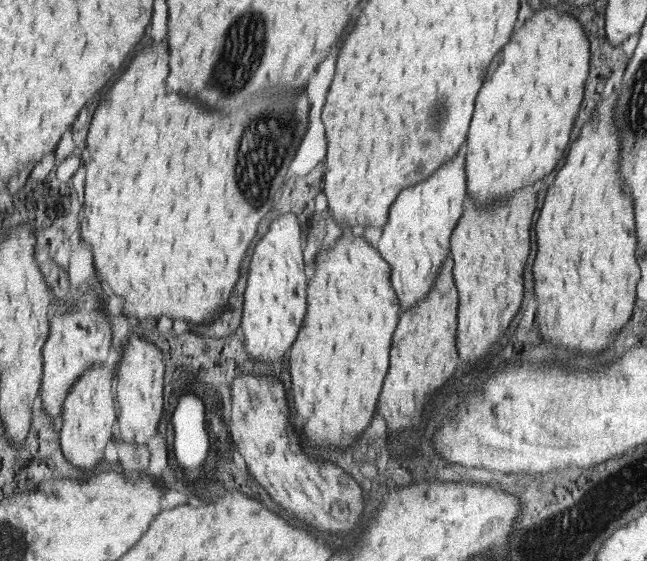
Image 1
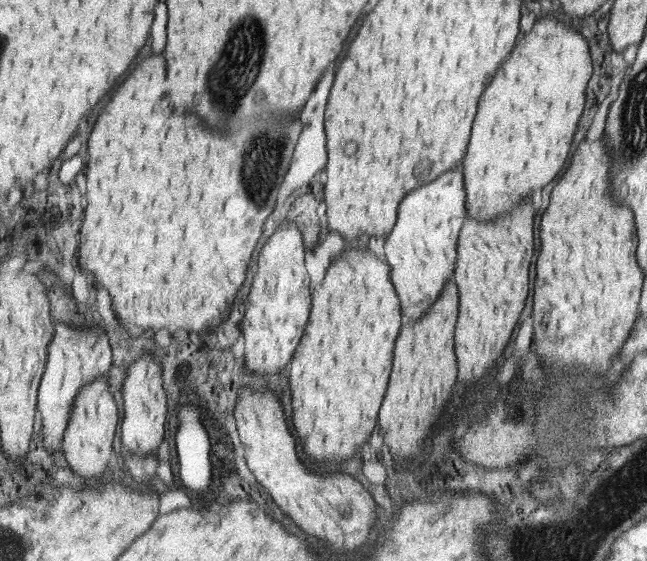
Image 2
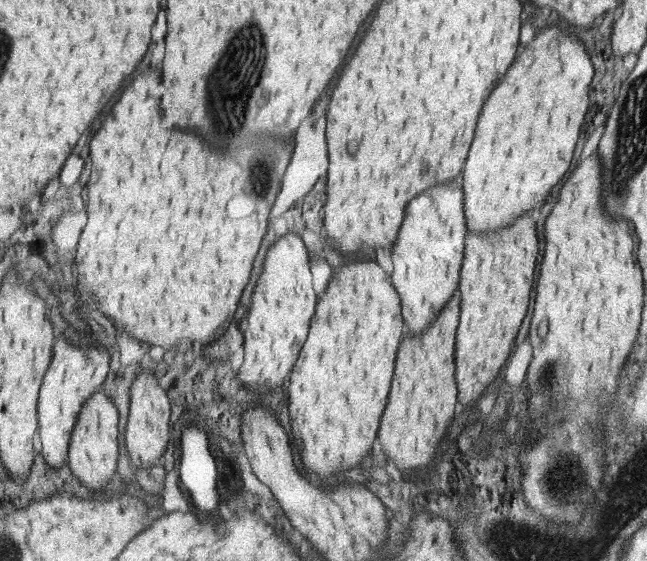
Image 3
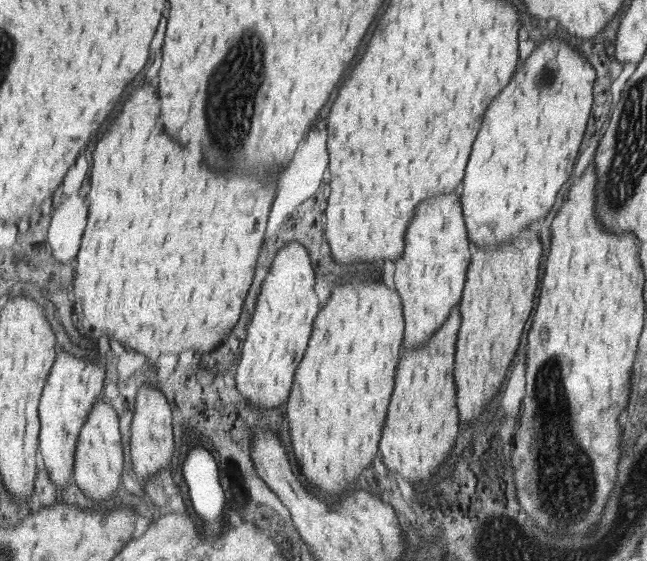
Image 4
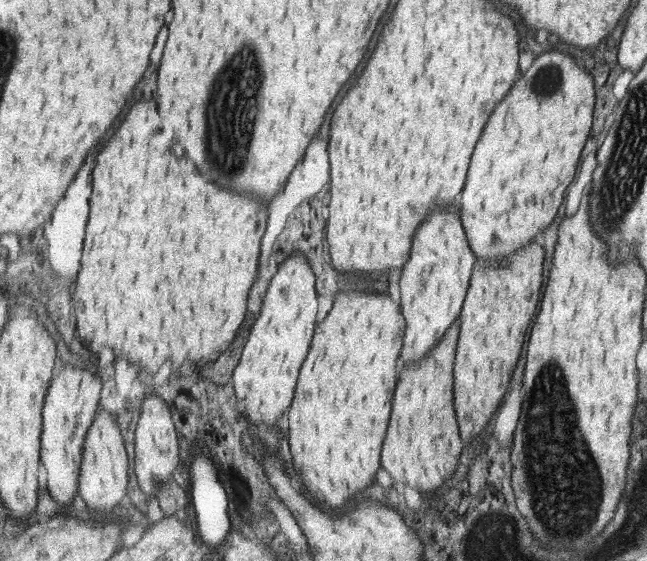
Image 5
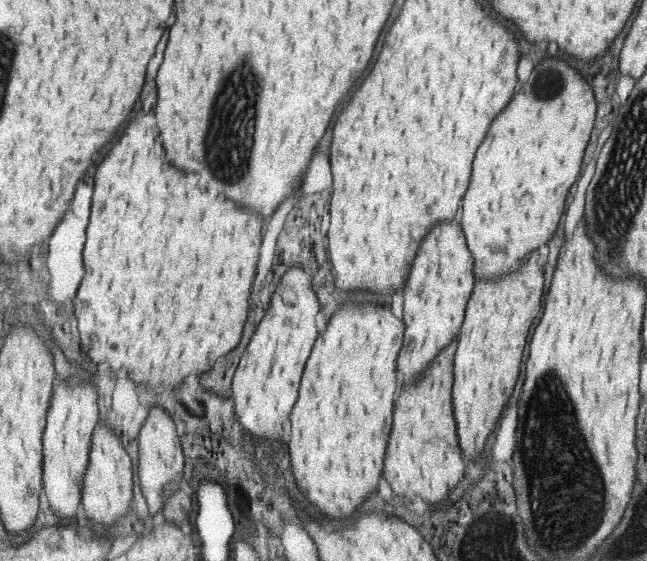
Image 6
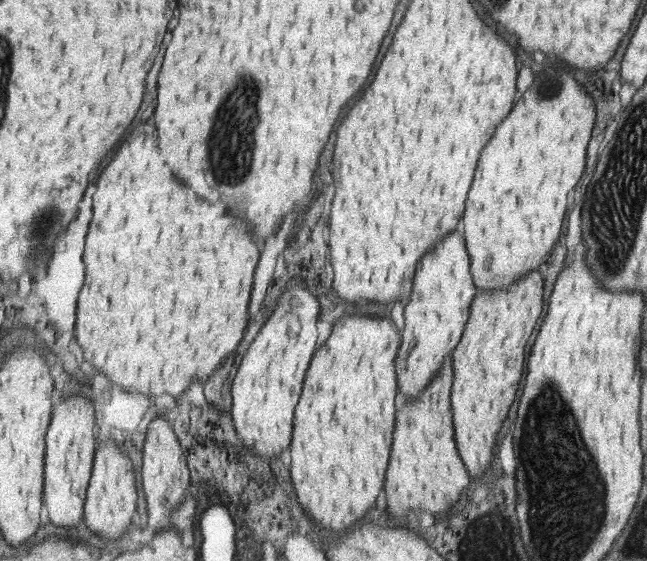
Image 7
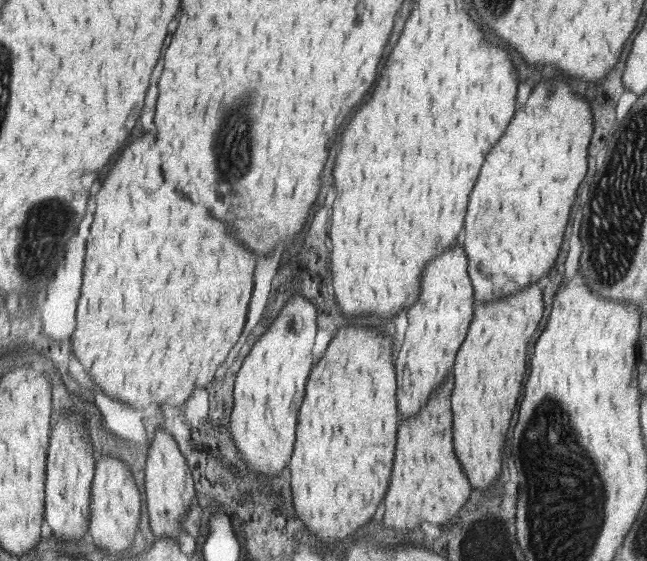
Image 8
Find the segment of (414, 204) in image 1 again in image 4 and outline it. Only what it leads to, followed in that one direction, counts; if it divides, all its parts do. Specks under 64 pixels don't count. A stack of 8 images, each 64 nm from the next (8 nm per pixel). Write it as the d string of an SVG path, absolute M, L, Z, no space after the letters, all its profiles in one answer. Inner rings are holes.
M459 190L448 192L424 199L417 206L415 218L405 236L405 252L394 262L395 285L400 298L403 298L404 318L407 319L407 332L404 333L407 350L416 350L427 344L463 298L472 252L460 195Z

